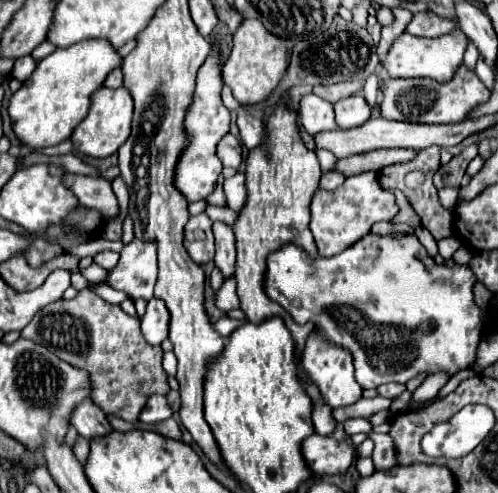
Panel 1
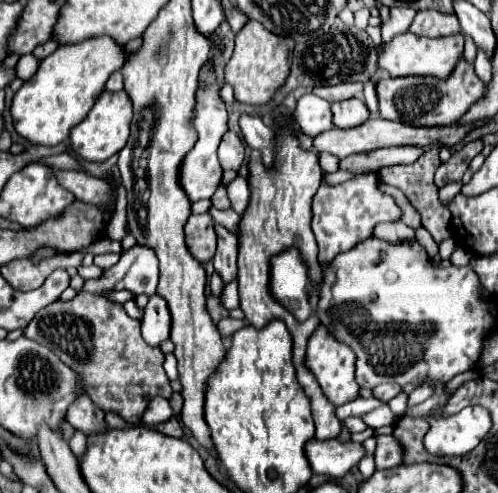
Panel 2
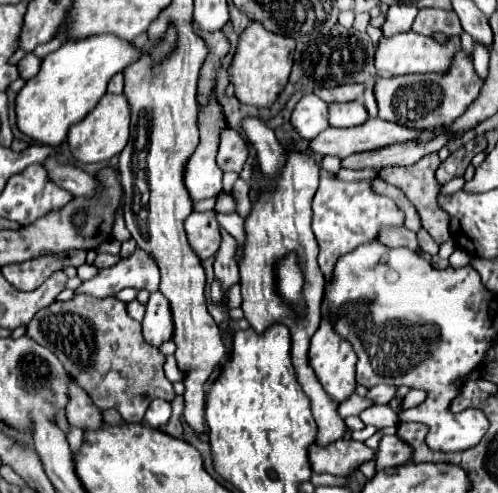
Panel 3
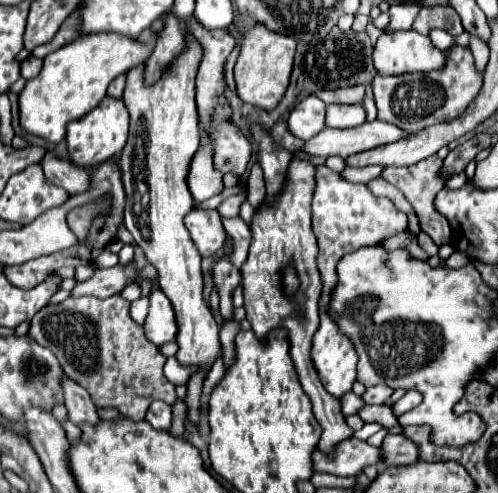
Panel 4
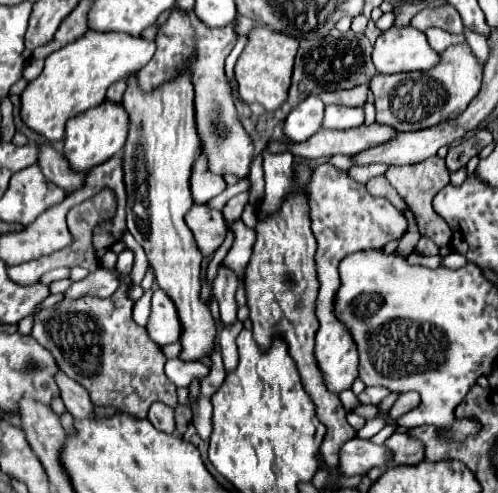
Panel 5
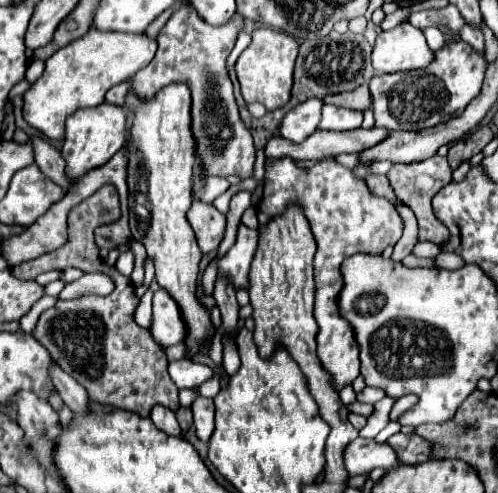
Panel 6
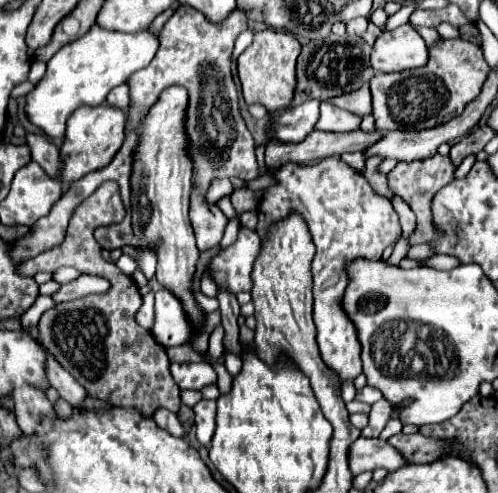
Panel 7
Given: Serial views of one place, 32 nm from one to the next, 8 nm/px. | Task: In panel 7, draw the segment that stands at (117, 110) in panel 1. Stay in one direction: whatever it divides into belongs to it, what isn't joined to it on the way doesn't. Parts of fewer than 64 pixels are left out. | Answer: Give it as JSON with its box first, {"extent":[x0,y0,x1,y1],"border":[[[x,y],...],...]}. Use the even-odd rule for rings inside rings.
{"extent":[60,104,126,184],"border":[[[100,104],[94,108],[78,108],[66,122],[66,136],[60,148],[60,158],[64,160],[62,168],[62,182],[72,184],[80,180],[84,174],[104,168],[114,154],[120,150],[126,138],[126,112],[114,108],[110,104]]]}

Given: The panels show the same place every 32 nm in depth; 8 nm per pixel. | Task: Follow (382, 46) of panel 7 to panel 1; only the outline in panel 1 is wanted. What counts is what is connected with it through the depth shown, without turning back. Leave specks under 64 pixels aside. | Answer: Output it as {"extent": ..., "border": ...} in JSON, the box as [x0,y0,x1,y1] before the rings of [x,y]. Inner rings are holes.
{"extent":[382,28,468,84],"border":[[[456,28],[448,34],[442,34],[438,38],[418,38],[412,34],[402,34],[398,40],[392,44],[386,56],[382,56],[382,66],[388,78],[432,78],[440,84],[450,82],[456,74],[456,70],[462,64],[464,52],[468,46],[468,36]]]}

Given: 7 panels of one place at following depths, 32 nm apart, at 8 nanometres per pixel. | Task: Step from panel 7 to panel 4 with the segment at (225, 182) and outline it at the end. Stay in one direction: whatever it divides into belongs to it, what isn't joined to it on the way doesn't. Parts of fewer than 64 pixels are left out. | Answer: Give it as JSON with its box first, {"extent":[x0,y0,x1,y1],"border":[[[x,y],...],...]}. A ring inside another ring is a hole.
{"extent":[188,132,224,202],"border":[[[200,132],[200,146],[190,162],[188,170],[188,190],[192,198],[198,202],[208,200],[224,190],[222,172],[218,172],[212,164],[212,140],[208,132]]]}

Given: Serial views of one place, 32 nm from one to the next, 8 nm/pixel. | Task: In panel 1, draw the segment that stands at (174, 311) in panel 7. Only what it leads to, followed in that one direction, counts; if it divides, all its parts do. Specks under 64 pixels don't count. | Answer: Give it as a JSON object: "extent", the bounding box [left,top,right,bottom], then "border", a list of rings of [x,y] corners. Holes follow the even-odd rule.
{"extent":[142,298,170,346],"border":[[[152,298],[142,318],[142,334],[148,340],[148,344],[158,346],[168,338],[168,320],[170,316],[166,304],[162,300]]]}

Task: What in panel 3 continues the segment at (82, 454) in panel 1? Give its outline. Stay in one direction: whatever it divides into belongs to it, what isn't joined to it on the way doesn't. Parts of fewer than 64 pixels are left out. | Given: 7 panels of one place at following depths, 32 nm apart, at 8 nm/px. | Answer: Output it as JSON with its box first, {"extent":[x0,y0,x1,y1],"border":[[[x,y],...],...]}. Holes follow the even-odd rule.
{"extent":[67,425,84,452],"border":[[[69,425],[69,434],[67,435],[67,440],[70,449],[73,452],[77,452],[84,442],[84,432],[83,430]]]}

